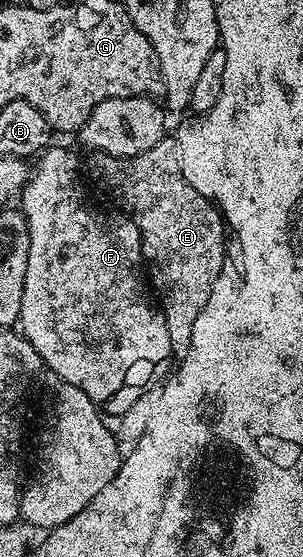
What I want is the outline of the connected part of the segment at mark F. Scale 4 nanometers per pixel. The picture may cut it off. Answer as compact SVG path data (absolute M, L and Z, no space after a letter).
M48 147L38 157L39 169L30 173L21 193L21 211L29 226L31 245L18 323L23 324L22 335L35 347L44 365L50 371L52 368L62 383L85 390L104 413L112 412L112 417L118 418L154 385L151 384L154 380L162 381L172 367L167 317L147 293L149 284L145 279L139 227L126 214L103 213L91 208L79 181L78 158L55 147Z

